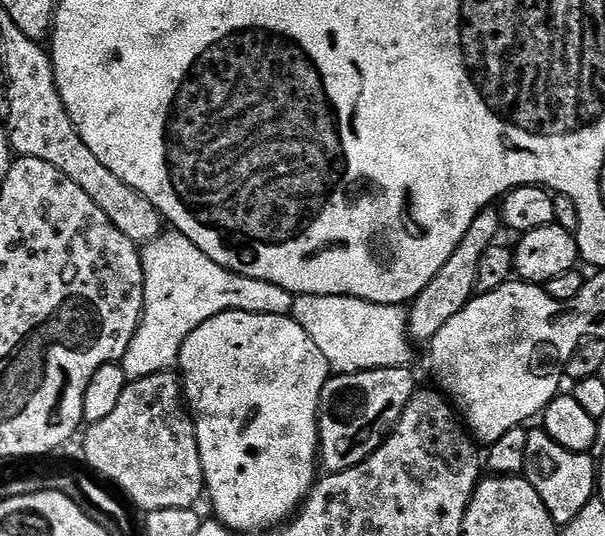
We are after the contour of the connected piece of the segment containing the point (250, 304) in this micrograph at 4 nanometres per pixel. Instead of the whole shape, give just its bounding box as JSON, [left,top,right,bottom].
[119,230,293,381]

